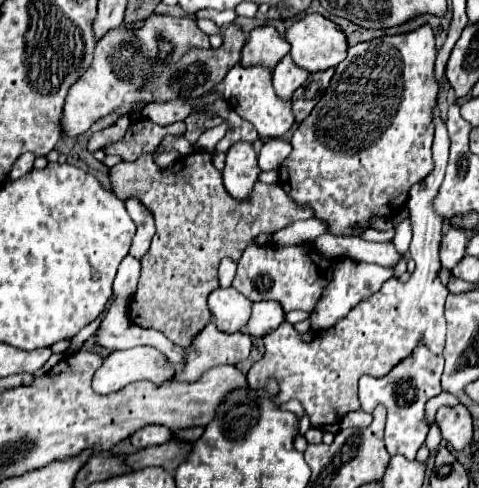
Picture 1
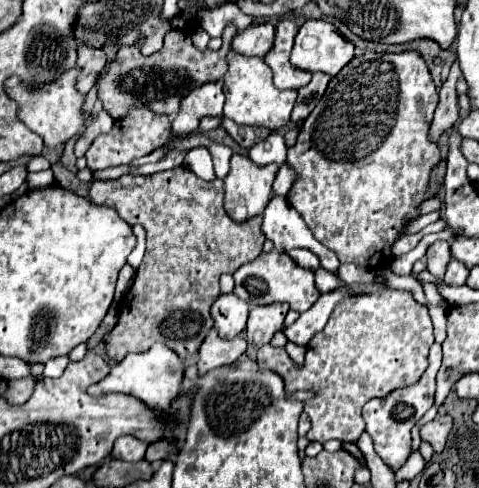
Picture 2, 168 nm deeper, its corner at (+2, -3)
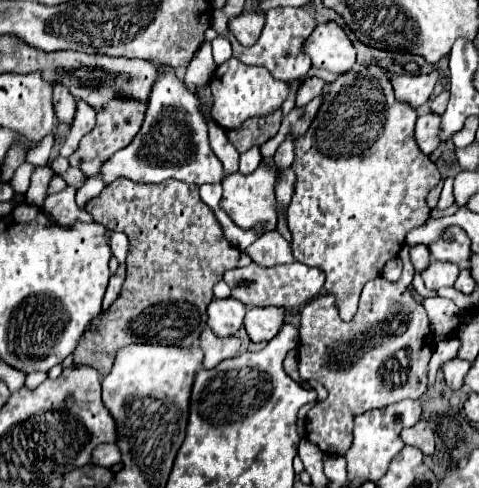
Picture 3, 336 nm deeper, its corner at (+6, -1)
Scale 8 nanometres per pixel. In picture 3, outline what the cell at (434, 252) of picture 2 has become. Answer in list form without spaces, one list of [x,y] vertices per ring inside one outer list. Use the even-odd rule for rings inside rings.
[[[413,245],[411,247],[411,263],[417,271],[425,271],[431,263],[431,251],[427,245]]]

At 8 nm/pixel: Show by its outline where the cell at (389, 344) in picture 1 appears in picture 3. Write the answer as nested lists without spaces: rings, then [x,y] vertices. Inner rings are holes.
[[[405,271],[405,275],[397,281],[397,283],[389,283],[385,281],[383,277],[377,277],[369,283],[365,283],[363,291],[361,291],[361,299],[359,299],[359,311],[355,313],[355,317],[345,323],[341,317],[339,317],[339,309],[337,309],[337,303],[335,303],[335,295],[331,293],[321,293],[317,299],[309,301],[307,307],[303,307],[303,323],[301,323],[301,341],[299,341],[299,375],[301,379],[315,379],[319,381],[329,397],[325,401],[321,401],[319,405],[315,405],[309,413],[307,413],[307,423],[305,423],[305,429],[307,429],[307,439],[313,441],[317,447],[321,447],[323,453],[327,455],[345,455],[347,449],[351,447],[351,429],[353,429],[353,419],[359,415],[359,413],[365,413],[369,409],[381,409],[385,405],[391,405],[391,403],[397,403],[401,399],[419,399],[425,389],[427,389],[427,365],[429,365],[429,359],[431,359],[431,351],[433,351],[433,333],[431,333],[431,325],[429,325],[429,319],[427,319],[427,313],[423,309],[423,305],[419,301],[413,299],[411,291],[409,291],[409,285],[411,285],[411,275]]]

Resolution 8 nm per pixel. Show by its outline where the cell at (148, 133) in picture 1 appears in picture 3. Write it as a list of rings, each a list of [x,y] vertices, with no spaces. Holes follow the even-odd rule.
[[[113,101],[113,105],[109,105],[109,109],[97,111],[97,125],[95,125],[95,129],[81,139],[79,149],[69,157],[69,163],[73,167],[79,167],[87,177],[99,175],[103,163],[113,153],[117,153],[117,149],[123,149],[125,145],[129,145],[133,141],[133,137],[137,135],[137,131],[143,125],[145,111],[147,111],[147,105],[141,105],[139,101]]]

